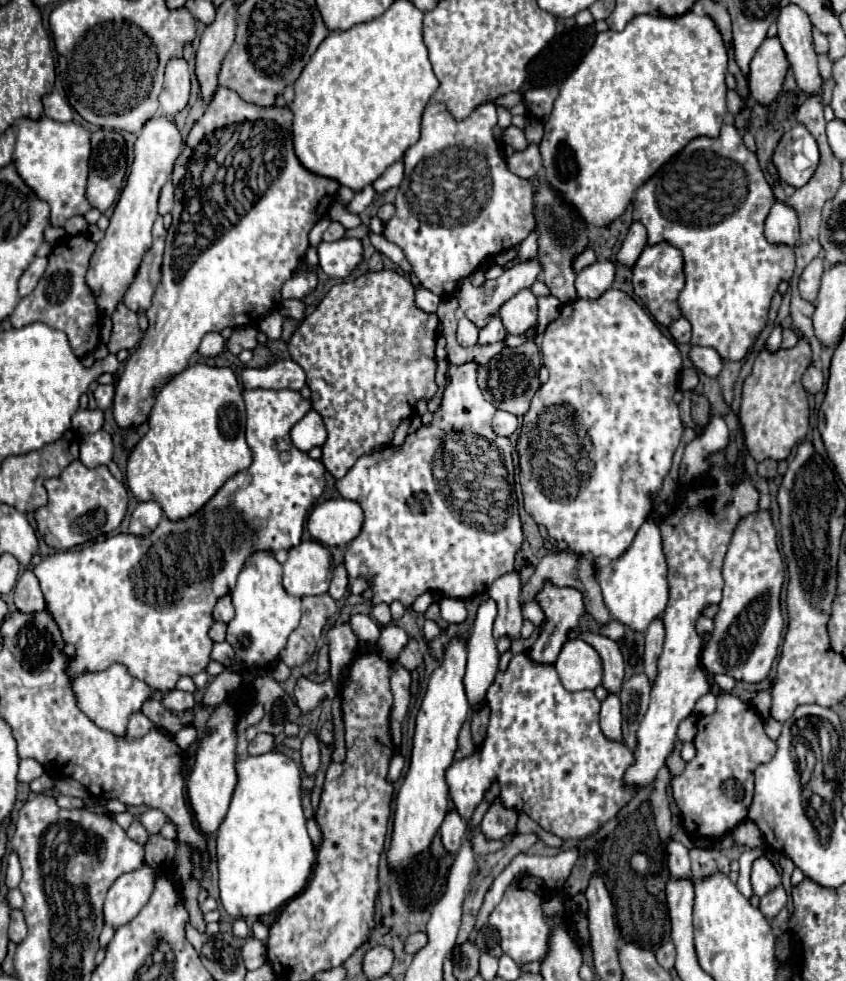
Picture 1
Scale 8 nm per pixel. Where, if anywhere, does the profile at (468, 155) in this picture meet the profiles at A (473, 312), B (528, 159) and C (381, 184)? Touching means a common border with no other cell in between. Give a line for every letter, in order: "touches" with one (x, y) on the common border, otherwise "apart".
A: touches (458, 280)
B: touches (513, 172)
C: touches (403, 174)

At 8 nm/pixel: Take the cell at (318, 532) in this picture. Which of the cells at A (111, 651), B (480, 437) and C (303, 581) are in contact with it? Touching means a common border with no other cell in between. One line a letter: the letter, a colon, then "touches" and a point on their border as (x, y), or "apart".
A: touches (311, 510)
B: touches (363, 516)
C: touches (321, 542)

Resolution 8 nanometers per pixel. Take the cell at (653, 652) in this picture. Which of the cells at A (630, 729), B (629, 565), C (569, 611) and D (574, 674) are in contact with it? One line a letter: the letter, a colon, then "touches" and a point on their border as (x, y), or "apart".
A: touches (648, 679)
B: touches (651, 622)
C: apart
D: apart

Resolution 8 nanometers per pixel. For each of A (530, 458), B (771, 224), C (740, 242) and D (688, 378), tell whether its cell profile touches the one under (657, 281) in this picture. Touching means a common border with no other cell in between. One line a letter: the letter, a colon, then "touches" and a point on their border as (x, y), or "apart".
A: touches (654, 320)
B: apart
C: touches (684, 272)
D: apart

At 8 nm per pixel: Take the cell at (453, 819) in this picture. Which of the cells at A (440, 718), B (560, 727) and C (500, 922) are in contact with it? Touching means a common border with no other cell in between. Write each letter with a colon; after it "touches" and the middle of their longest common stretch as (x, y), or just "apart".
A: touches (442, 822)
B: touches (460, 815)
C: apart

